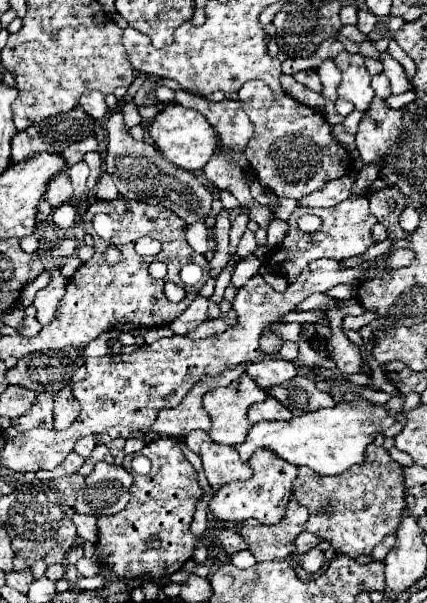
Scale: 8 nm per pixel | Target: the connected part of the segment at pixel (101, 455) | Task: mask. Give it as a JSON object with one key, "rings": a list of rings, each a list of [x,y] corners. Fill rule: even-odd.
{"rings":[[[96,445],[96,447],[94,447],[94,451],[92,451],[92,453],[86,457],[84,465],[78,469],[78,473],[86,477],[88,473],[92,473],[92,469],[94,469],[94,465],[96,465],[98,461],[114,463],[114,457],[112,457],[112,453],[108,451],[108,447],[106,447],[106,445]]]}

